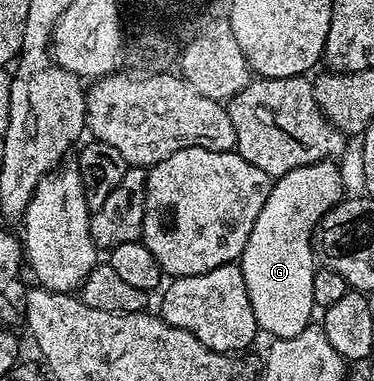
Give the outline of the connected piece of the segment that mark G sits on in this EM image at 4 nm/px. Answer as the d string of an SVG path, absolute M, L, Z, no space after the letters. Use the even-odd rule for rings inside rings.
M334 161L314 162L301 168L293 168L285 176L274 179L269 200L261 208L261 216L249 232L249 240L243 249L241 265L245 276L245 288L249 292L249 304L253 304L253 316L260 331L271 334L272 339L297 336L306 326L312 325L311 313L317 310L313 300L313 276L317 269L317 254L313 249L313 235L323 217L344 197L343 178Z

